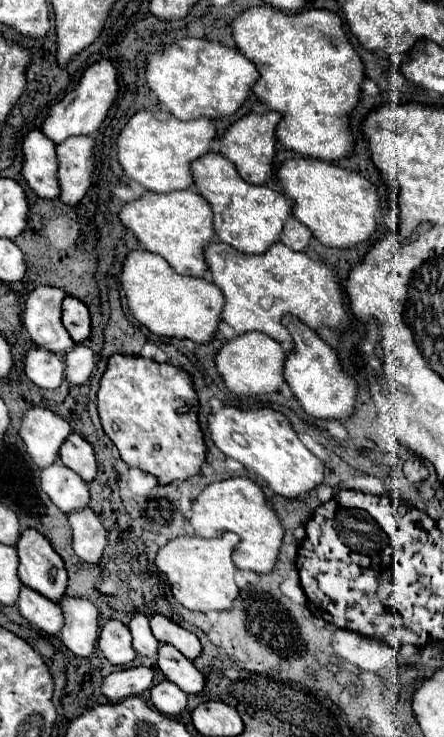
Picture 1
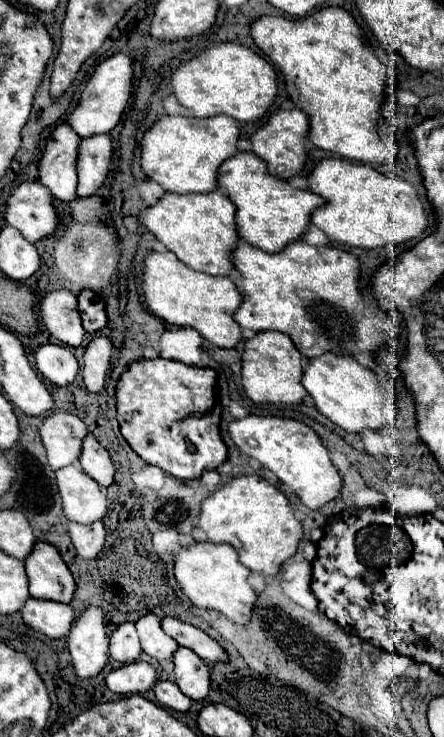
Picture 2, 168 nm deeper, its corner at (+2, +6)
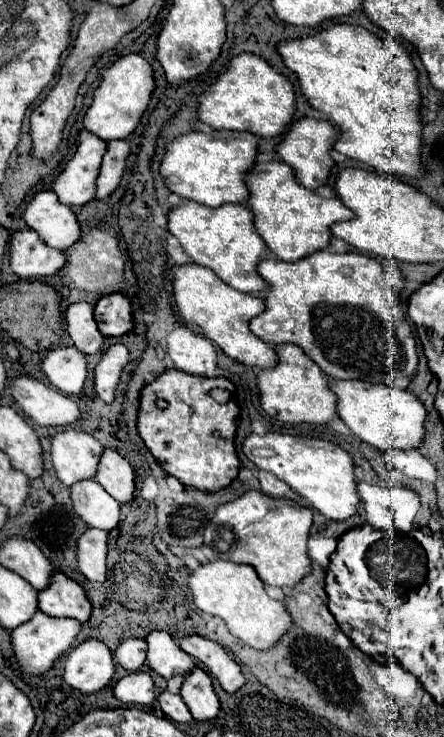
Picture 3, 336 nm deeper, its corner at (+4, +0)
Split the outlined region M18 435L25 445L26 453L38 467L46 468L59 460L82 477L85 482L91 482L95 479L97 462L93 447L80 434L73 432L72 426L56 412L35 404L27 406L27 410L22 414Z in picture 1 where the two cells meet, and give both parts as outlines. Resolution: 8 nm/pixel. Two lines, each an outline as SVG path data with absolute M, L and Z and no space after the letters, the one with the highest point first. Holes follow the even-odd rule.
M35 404L27 406L18 428L26 453L41 468L59 460L59 450L71 433L72 426L62 416Z
M77 432L70 434L59 450L59 461L82 477L85 482L95 479L97 462L93 447Z

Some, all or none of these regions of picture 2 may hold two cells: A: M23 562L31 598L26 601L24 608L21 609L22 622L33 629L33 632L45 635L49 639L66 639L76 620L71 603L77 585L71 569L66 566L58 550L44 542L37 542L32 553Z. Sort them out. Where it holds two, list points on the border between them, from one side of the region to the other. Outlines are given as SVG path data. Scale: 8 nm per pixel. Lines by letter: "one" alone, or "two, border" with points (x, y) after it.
A: two, border (31, 598), (56, 600), (70, 604)

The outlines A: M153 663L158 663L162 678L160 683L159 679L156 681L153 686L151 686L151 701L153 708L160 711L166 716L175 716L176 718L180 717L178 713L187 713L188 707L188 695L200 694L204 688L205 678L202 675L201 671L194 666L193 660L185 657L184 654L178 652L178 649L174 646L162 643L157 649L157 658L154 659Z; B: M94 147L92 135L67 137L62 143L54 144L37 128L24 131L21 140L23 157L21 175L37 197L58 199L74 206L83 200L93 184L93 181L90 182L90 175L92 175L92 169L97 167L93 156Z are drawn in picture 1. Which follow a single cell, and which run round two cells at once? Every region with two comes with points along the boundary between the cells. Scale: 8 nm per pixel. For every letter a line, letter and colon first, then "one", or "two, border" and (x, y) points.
A: two, border (162, 677), (171, 680), (188, 694)
B: two, border (55, 144), (56, 171), (57, 198)

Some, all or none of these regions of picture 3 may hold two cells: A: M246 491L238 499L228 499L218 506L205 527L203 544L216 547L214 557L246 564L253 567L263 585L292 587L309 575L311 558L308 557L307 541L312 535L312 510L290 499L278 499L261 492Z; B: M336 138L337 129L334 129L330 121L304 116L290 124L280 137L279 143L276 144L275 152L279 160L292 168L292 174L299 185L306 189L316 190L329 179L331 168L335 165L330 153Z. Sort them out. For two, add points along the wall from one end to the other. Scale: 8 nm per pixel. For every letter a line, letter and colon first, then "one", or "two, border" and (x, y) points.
A: one
B: one

